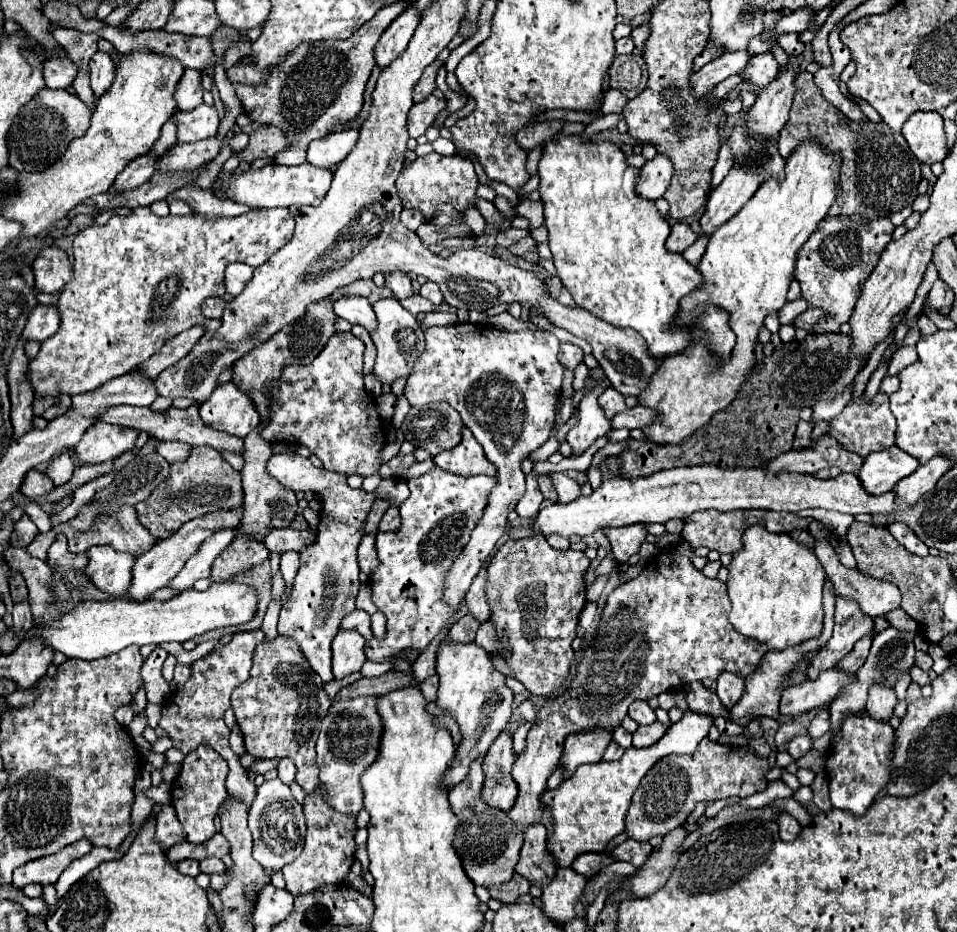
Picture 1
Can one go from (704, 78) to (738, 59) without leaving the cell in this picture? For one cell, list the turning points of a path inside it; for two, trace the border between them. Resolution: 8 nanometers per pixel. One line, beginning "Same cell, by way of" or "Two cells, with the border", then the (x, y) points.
Same cell, by way of (726, 71)

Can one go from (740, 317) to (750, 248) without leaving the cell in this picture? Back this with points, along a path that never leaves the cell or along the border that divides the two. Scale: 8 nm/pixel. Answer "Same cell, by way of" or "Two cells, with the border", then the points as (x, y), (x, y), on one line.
Same cell, by way of (758, 257)

